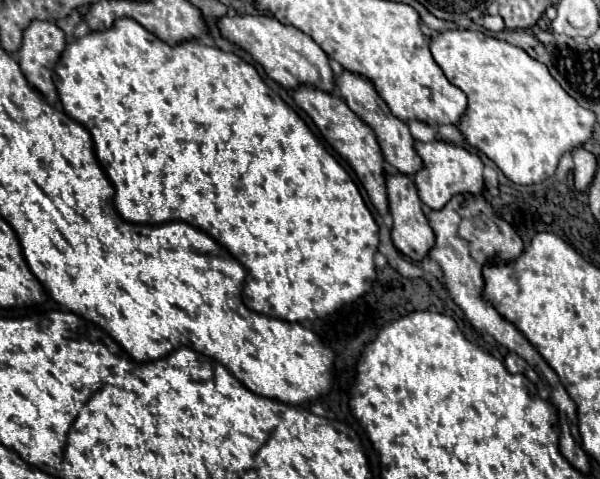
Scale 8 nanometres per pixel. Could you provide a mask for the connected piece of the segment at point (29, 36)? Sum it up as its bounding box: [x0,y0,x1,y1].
[20,21,66,105]

